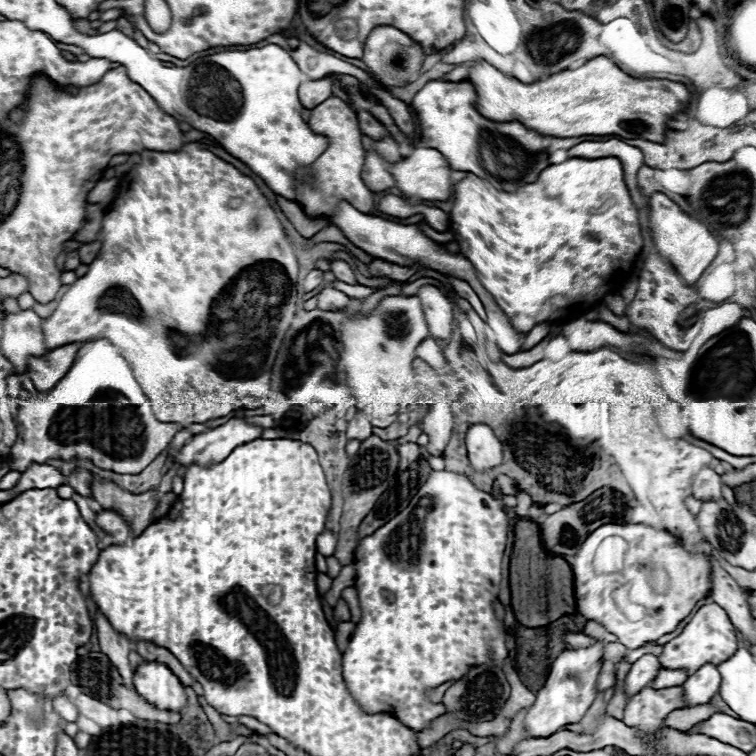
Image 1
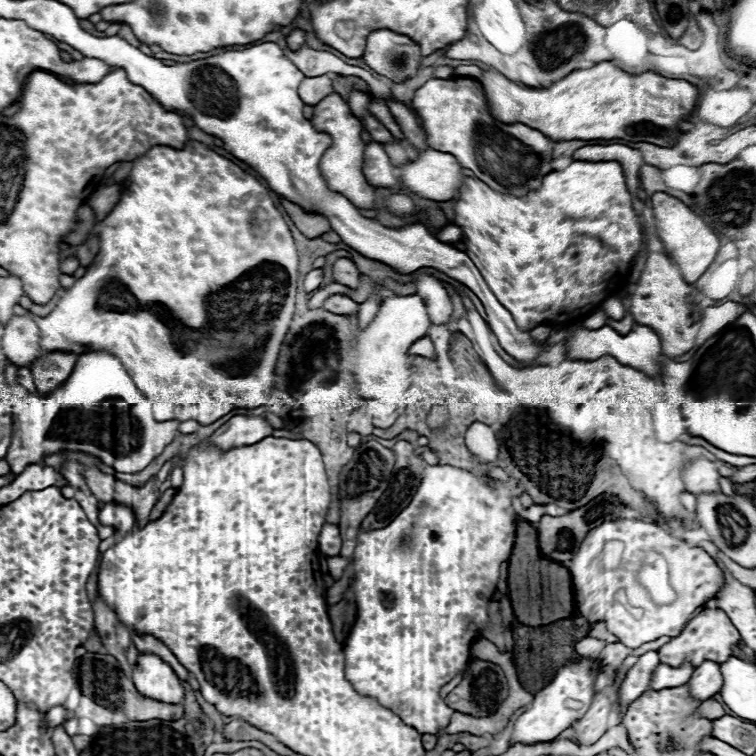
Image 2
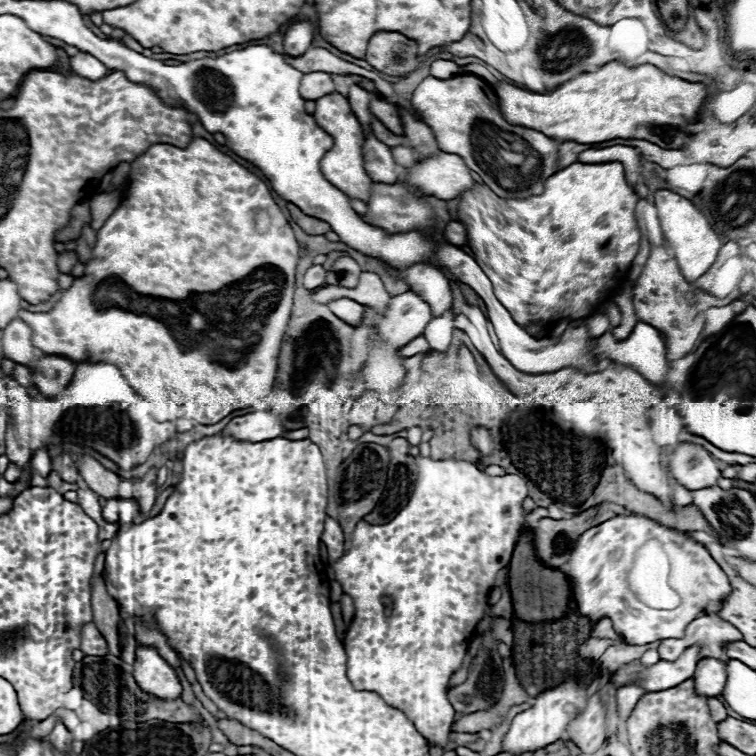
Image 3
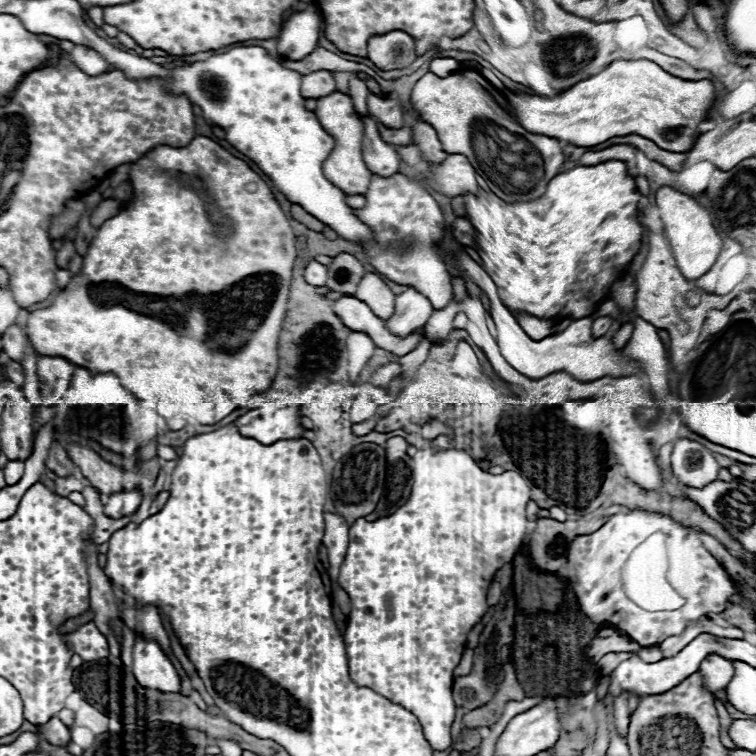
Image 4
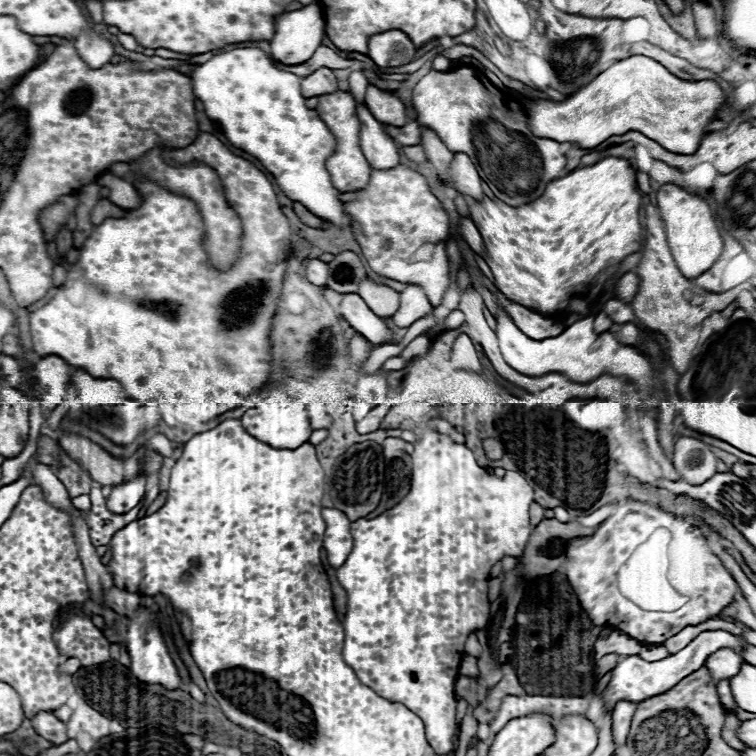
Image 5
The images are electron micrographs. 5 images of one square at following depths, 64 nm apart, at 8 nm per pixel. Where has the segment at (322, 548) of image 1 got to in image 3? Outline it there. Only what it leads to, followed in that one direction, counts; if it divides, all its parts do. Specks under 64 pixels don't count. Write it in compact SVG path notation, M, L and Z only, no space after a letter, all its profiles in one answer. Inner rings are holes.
M330 516L326 518L326 526L324 526L324 532L322 532L322 542L328 548L330 564L334 564L344 554L344 532L342 532L342 526L338 524L338 520L334 520Z

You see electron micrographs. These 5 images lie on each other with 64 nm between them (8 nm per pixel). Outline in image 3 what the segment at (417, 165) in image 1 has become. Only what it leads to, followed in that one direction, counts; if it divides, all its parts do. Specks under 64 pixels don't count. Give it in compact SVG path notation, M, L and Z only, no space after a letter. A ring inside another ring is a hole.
M446 152L422 160L418 168L410 170L406 182L420 188L426 196L436 196L440 200L452 200L474 186L464 160Z

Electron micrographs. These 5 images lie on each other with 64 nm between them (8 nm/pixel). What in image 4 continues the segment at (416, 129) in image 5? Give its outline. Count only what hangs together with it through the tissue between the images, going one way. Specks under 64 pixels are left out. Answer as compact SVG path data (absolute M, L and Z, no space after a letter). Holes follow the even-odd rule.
M378 124L378 132L382 132L382 136L386 136L386 140L390 140L390 144L398 144L398 146L408 146L412 144L412 128L404 126L404 128L388 128L384 124Z

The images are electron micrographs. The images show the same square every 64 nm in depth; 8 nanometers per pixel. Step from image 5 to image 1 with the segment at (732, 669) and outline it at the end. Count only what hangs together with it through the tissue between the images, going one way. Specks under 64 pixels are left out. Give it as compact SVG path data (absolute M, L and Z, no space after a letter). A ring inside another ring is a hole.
M704 664L682 684L682 688L686 688L684 700L688 702L688 706L706 704L720 690L720 682L722 678L718 668L714 664Z

